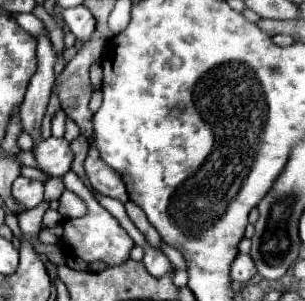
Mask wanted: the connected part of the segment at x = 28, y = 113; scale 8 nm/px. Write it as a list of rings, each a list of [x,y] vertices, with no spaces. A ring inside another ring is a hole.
[[[49,35],[37,37],[37,73],[33,75],[27,95],[19,107],[21,111],[21,127],[25,133],[33,137],[33,147],[41,143],[41,119],[47,111],[51,87],[55,81],[55,49],[49,41]]]

